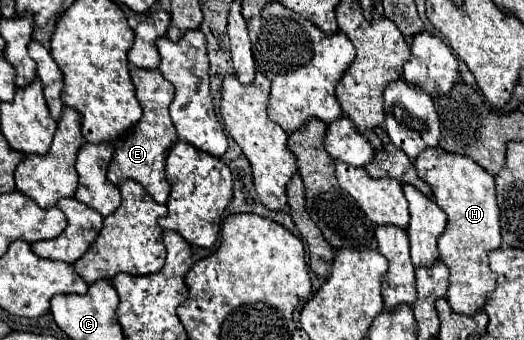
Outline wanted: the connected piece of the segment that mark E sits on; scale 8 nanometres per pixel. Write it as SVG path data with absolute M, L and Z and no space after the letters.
M132 68L130 70L132 82L136 86L136 98L140 100L140 106L144 110L140 122L122 138L116 140L116 150L108 168L108 180L112 184L120 184L126 180L136 180L144 190L158 202L166 204L170 196L170 184L166 182L164 176L164 164L170 148L176 144L178 134L172 124L172 118L168 114L170 100L174 98L174 86L158 72L158 70L142 70L142 68Z

